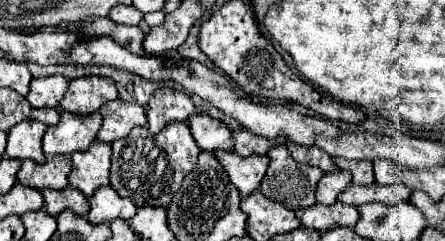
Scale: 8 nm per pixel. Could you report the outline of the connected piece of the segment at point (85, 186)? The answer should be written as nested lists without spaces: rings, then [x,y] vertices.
[[[93,142],[89,150],[71,154],[71,174],[69,186],[83,192],[87,198],[101,186],[109,186],[109,168],[111,168],[111,146],[103,142]]]

